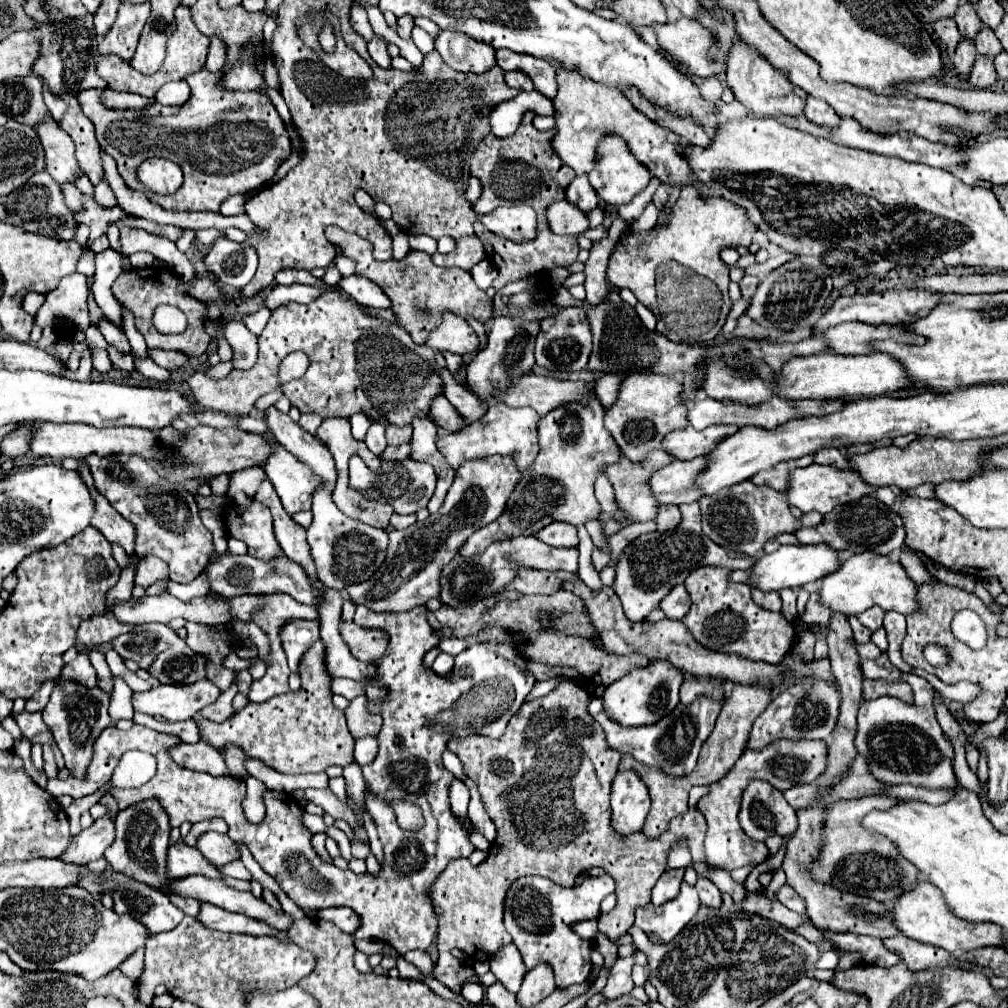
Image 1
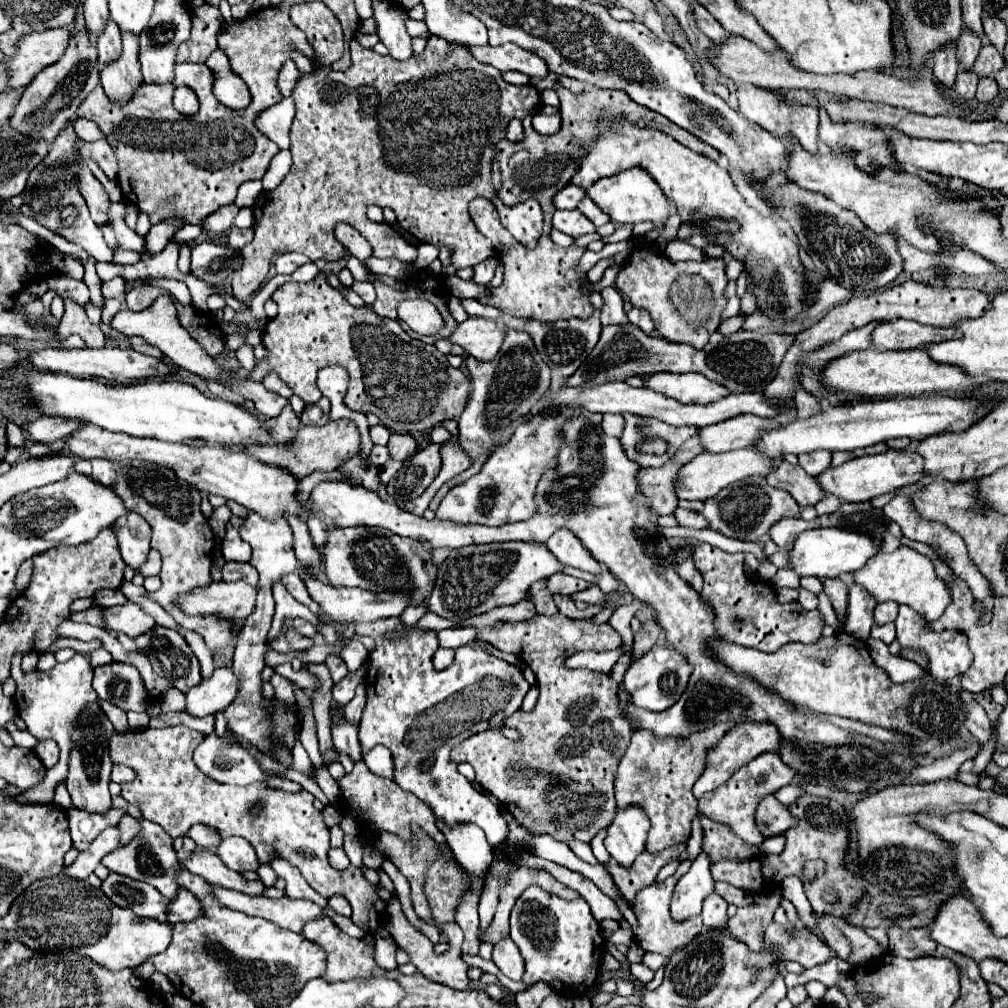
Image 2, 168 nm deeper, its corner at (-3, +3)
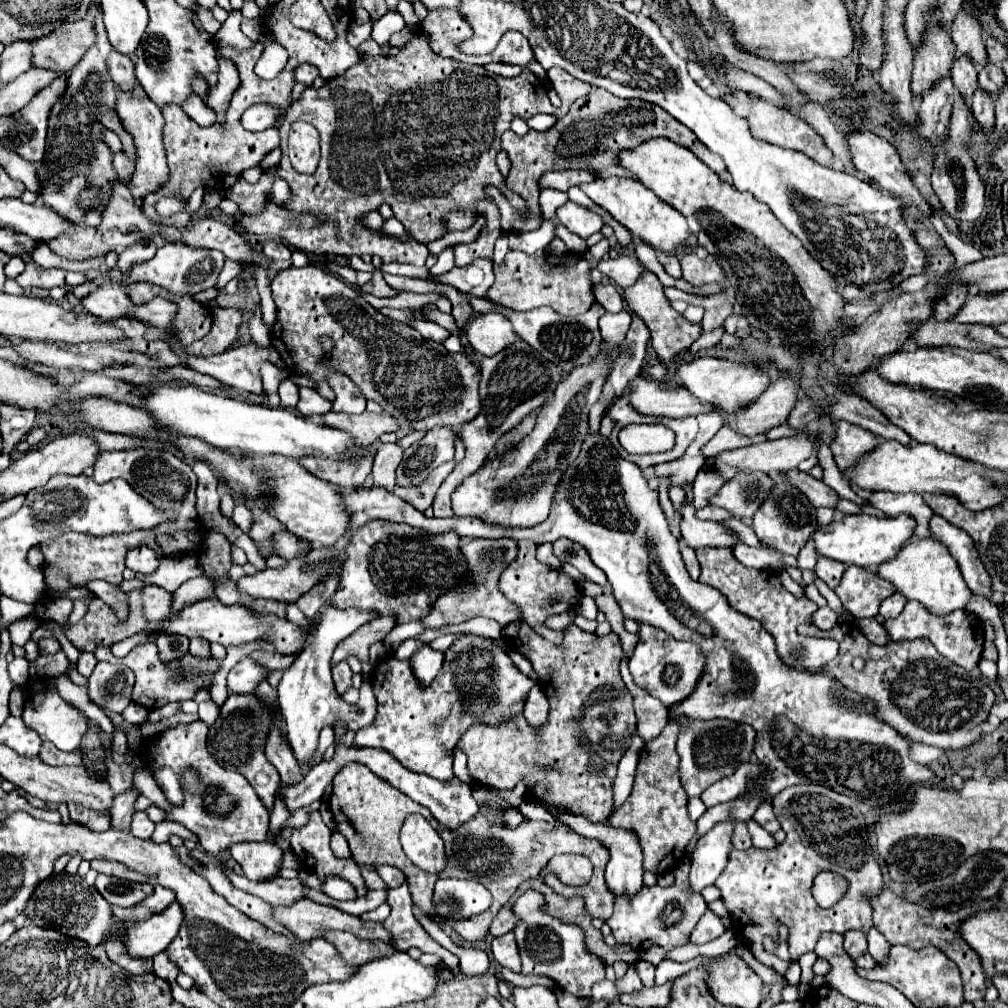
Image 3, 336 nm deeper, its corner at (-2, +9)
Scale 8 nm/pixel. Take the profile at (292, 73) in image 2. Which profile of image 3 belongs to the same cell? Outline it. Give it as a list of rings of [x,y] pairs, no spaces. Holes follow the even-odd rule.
[[[301,63],[299,67],[295,67],[293,75],[295,75],[295,81],[297,81],[297,83],[311,85],[313,79],[319,75],[319,71],[317,71],[313,65],[309,65],[309,63]]]

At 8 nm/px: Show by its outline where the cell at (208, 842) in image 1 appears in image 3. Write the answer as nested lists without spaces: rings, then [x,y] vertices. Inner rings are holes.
[[[267,841],[263,843],[235,843],[229,847],[231,857],[241,865],[249,879],[271,879],[279,873],[283,851]]]

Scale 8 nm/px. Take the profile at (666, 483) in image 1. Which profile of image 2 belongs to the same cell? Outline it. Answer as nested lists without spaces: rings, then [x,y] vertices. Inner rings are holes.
[[[754,447],[750,449],[738,449],[738,451],[728,451],[728,453],[702,453],[694,457],[690,463],[686,463],[676,479],[676,493],[680,499],[702,499],[706,501],[708,497],[714,497],[720,489],[726,485],[746,479],[750,475],[770,475],[776,469],[774,461],[770,457],[762,457],[762,453],[754,453]]]

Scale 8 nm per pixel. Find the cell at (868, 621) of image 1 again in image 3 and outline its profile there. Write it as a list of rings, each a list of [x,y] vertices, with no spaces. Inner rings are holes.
[[[893,593],[891,597],[887,597],[887,599],[881,603],[879,613],[881,613],[885,619],[889,619],[889,617],[897,617],[897,615],[903,611],[905,603],[907,603],[907,599],[905,599],[903,595]]]

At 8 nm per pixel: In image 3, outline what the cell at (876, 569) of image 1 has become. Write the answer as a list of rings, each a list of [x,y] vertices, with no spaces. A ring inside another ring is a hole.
[[[937,539],[909,541],[905,547],[899,549],[899,553],[891,561],[879,565],[877,575],[889,581],[901,595],[919,601],[927,611],[933,611],[935,615],[945,615],[955,609],[965,609],[971,597],[971,591],[963,581],[955,559],[949,555],[949,549]]]

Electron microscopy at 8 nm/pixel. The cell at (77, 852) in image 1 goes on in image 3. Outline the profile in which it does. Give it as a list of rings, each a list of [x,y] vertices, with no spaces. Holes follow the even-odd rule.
[[[135,811],[129,831],[135,837],[139,837],[139,839],[149,839],[153,835],[153,829],[155,829],[155,823],[149,821],[149,817],[145,815],[145,811]]]

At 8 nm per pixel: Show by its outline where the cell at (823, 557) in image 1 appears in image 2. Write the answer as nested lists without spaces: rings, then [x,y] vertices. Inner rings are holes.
[[[818,527],[818,529],[804,531],[796,539],[794,549],[790,551],[790,563],[798,575],[808,575],[808,577],[818,577],[818,579],[838,577],[842,573],[854,573],[862,569],[866,561],[874,557],[874,553],[880,553],[880,549],[882,549],[882,543],[874,541],[874,537],[870,539],[866,533],[862,535],[862,533],[846,531],[846,529]]]

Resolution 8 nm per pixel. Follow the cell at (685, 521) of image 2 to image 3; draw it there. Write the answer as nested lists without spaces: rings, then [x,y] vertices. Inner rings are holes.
[[[707,505],[703,509],[697,509],[695,515],[699,519],[707,519],[707,521],[727,521],[731,517],[727,511],[721,511],[719,507],[711,507],[711,505]]]

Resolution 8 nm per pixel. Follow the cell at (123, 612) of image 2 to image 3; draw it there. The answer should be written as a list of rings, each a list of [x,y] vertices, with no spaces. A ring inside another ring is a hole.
[[[143,587],[143,615],[149,623],[161,621],[169,615],[169,607],[171,607],[171,593],[167,593],[161,587]]]

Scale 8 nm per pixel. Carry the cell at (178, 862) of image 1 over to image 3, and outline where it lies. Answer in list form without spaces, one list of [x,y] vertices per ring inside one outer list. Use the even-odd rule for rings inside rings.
[[[219,865],[219,867],[237,889],[257,895],[257,897],[265,899],[267,903],[271,903],[273,907],[289,905],[289,903],[295,903],[297,899],[303,897],[303,885],[299,883],[299,879],[281,879],[277,875],[273,879],[265,879],[265,881],[251,881],[245,875],[237,875],[227,865]]]

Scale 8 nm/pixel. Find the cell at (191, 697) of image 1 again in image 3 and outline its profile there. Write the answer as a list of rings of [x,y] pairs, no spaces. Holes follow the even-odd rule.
[[[245,657],[241,659],[227,675],[227,691],[237,695],[249,695],[257,683],[267,677],[269,671],[261,665],[257,665],[253,659]]]

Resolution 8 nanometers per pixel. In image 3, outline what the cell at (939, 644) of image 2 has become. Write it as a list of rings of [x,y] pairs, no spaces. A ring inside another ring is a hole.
[[[907,601],[905,609],[901,611],[901,615],[895,617],[895,619],[885,619],[883,625],[887,627],[889,635],[893,635],[893,641],[927,637],[945,659],[949,659],[951,663],[963,667],[965,671],[975,669],[979,659],[981,659],[983,623],[981,623],[979,617],[975,617],[973,613],[967,613],[963,609],[957,609],[953,613],[947,613],[947,615],[939,617],[939,615],[933,615],[933,613],[925,611],[925,607],[919,607],[917,601]]]

